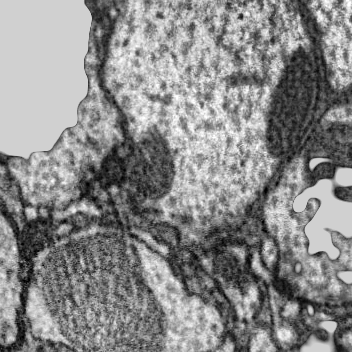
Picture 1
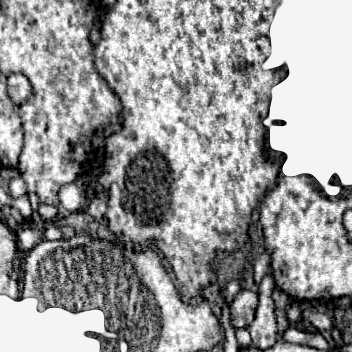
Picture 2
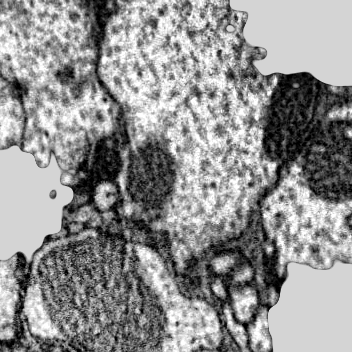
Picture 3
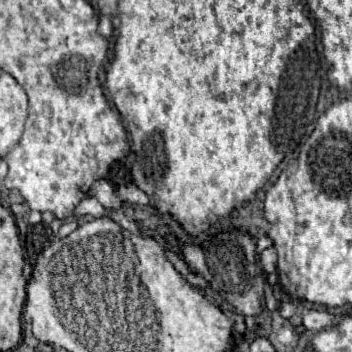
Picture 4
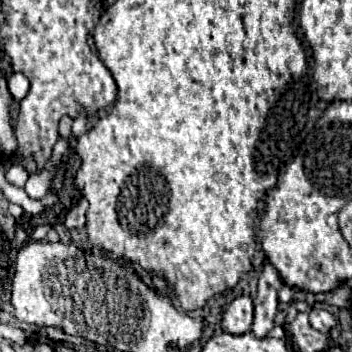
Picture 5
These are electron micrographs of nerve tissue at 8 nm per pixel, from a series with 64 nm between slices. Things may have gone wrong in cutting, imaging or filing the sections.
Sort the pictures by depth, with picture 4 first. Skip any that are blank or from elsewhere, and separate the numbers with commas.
4, 1, 3, 2, 5

